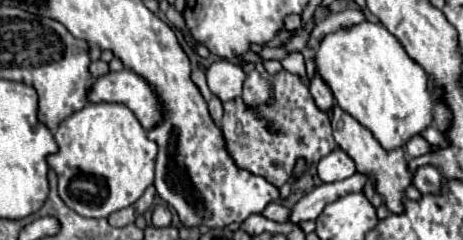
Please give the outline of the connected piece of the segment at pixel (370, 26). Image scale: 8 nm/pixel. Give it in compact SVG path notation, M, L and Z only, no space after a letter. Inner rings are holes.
M364 21L350 29L326 35L316 53L316 69L330 85L338 105L346 113L354 115L354 119L358 119L386 151L404 147L414 135L420 135L432 123L432 91L428 87L428 75L414 59L408 57L406 49L384 25Z

